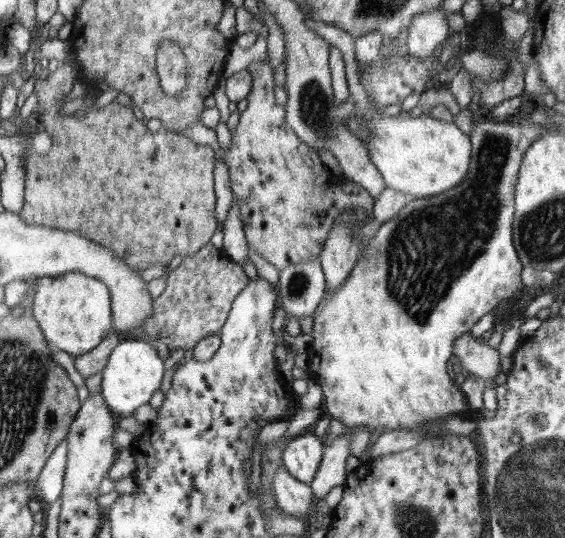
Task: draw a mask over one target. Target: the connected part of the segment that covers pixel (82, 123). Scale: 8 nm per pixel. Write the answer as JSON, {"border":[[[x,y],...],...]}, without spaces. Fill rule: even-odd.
{"border":[[[60,63],[54,73],[34,85],[38,99],[36,113],[40,125],[50,135],[52,147],[46,155],[36,155],[34,151],[28,155],[24,167],[24,207],[18,213],[22,221],[26,221],[26,225],[78,233],[82,239],[90,239],[90,243],[112,249],[132,269],[140,271],[156,263],[168,267],[174,255],[188,257],[198,253],[218,231],[216,191],[212,191],[212,149],[196,145],[184,135],[174,135],[170,131],[148,133],[146,125],[134,117],[130,107],[118,103],[60,117],[58,111],[74,93],[78,93],[78,89],[80,85],[76,81],[76,73],[68,63]]]}

